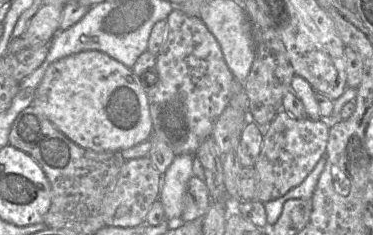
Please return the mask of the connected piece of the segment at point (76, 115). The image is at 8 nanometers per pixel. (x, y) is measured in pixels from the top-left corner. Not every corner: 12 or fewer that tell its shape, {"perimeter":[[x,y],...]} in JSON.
{"perimeter":[[98,50],[51,63],[33,103],[75,144],[153,135],[132,69]]}

